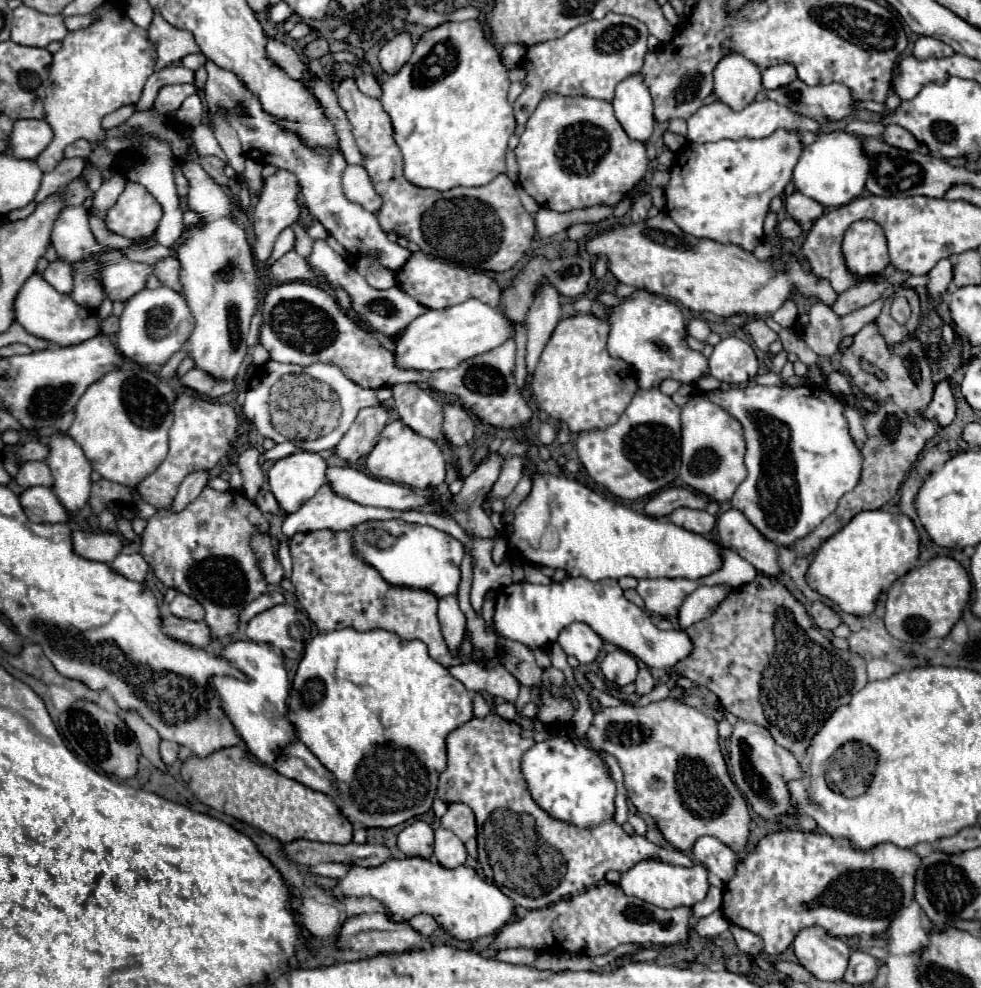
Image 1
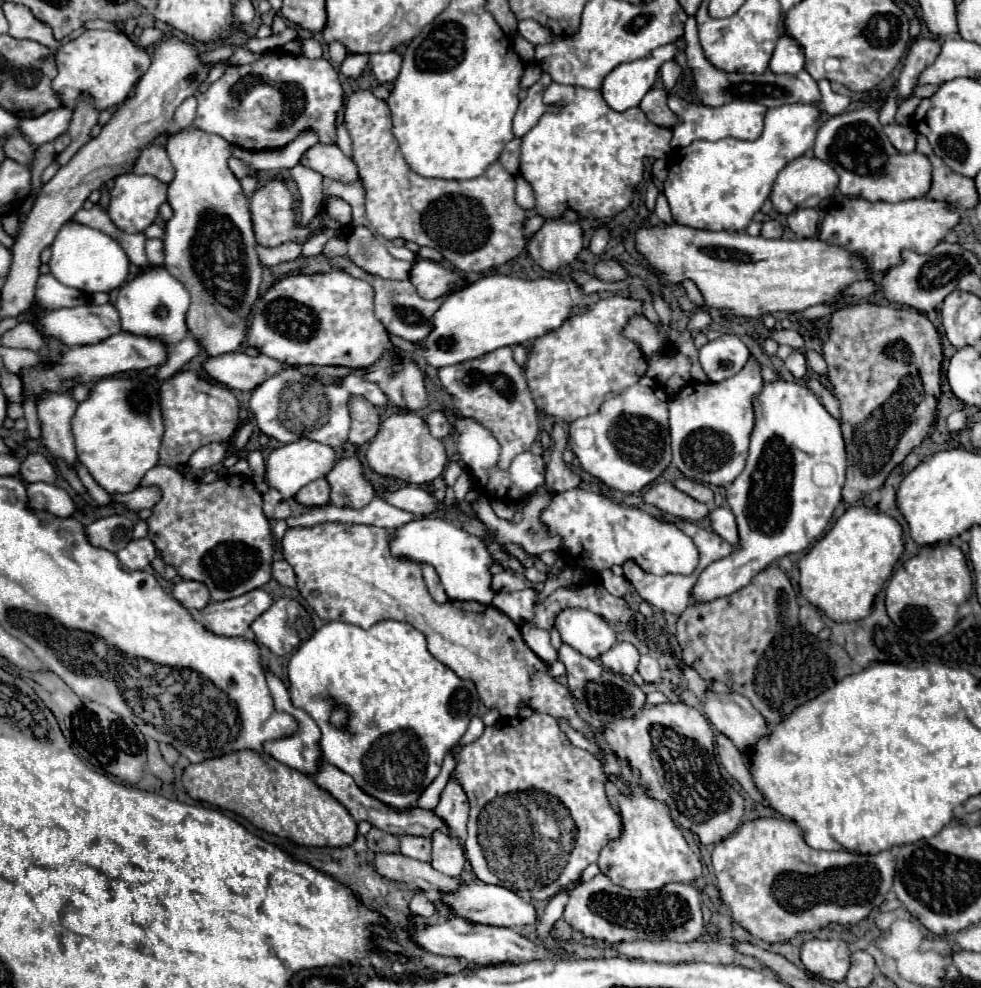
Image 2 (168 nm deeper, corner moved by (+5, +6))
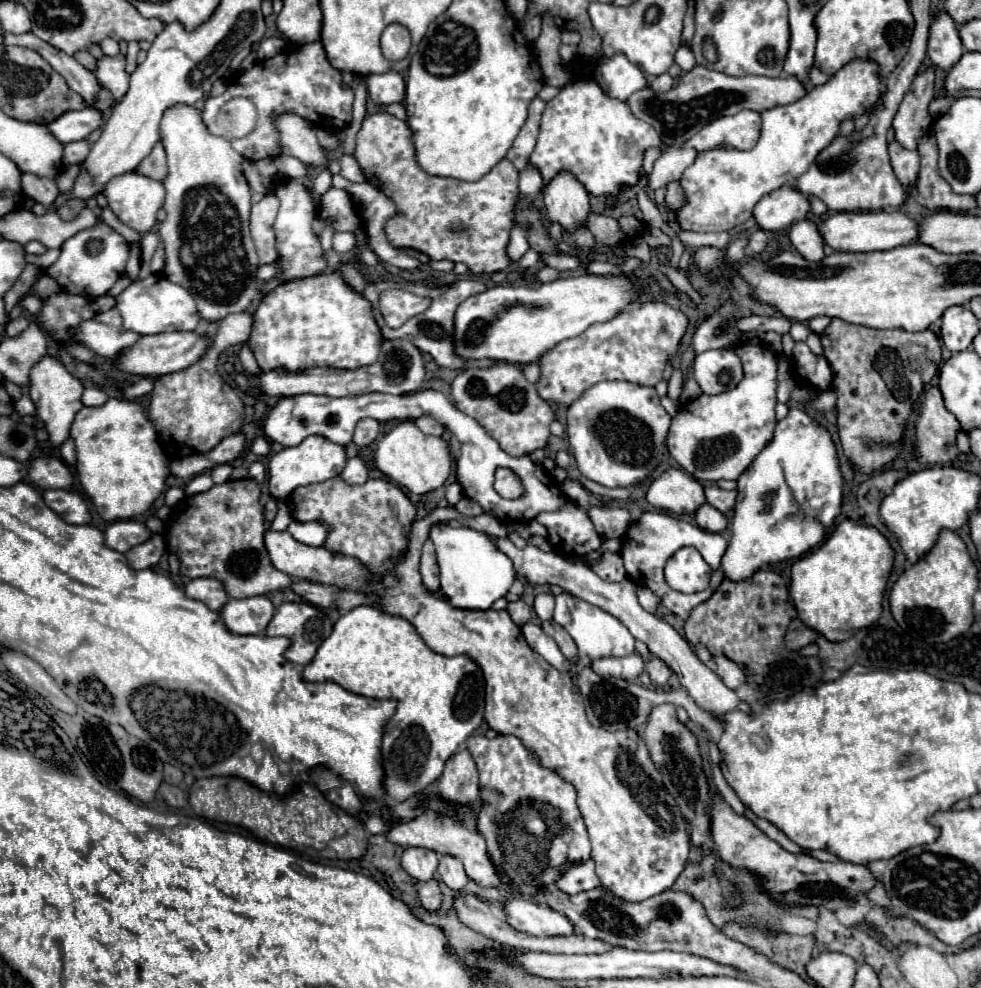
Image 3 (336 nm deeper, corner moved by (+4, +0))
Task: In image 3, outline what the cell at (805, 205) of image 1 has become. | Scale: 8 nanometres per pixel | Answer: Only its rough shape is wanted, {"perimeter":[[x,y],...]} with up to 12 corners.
{"perimeter":[[813,220],[789,228],[791,244],[803,258],[825,256],[823,238]]}

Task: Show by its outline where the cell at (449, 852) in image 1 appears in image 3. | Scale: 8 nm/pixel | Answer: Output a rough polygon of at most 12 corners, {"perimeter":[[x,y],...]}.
{"perimeter":[[443,854],[437,876],[451,890],[463,890],[463,864]]}

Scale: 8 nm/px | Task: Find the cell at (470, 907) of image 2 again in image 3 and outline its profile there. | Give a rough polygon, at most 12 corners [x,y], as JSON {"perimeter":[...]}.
{"perimeter":[[521,896],[503,902],[507,924],[543,938],[573,934],[563,914]]}

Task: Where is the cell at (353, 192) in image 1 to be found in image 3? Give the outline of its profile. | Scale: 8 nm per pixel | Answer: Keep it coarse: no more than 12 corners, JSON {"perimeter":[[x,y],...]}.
{"perimeter":[[281,114],[281,150],[305,166],[339,174],[339,160],[325,156],[315,126]]}

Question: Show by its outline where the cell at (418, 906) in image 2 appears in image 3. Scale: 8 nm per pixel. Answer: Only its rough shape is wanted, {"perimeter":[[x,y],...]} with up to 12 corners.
{"perimeter":[[435,880],[419,884],[421,906],[435,912],[441,906],[441,890]]}

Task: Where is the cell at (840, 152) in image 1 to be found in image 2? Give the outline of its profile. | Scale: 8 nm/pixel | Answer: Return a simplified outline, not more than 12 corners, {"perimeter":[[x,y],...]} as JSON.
{"perimeter":[[792,160],[770,192],[778,214],[816,208],[836,194],[832,166]]}

